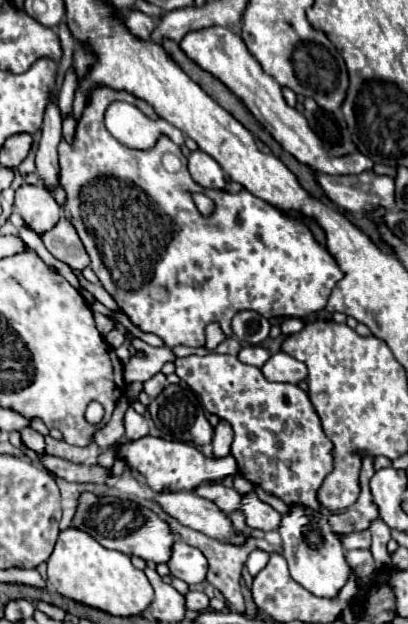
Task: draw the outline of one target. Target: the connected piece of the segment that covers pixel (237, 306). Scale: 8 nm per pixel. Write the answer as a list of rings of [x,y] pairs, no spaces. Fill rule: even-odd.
[[[107,86],[97,88],[77,122],[75,142],[67,144],[61,140],[59,164],[61,186],[67,192],[67,202],[63,206],[65,216],[69,216],[77,228],[91,258],[93,272],[139,330],[153,332],[165,342],[163,348],[153,348],[135,338],[131,344],[143,356],[131,356],[123,368],[125,380],[149,380],[149,376],[157,374],[165,362],[175,360],[171,352],[173,346],[205,346],[205,328],[209,322],[217,322],[223,334],[231,336],[231,318],[241,310],[253,310],[265,318],[305,318],[323,310],[333,286],[343,278],[343,272],[333,256],[329,256],[327,248],[315,242],[311,230],[301,220],[281,212],[247,190],[229,194],[225,190],[201,188],[189,176],[187,158],[181,154],[181,148],[167,136],[161,136],[149,152],[125,148],[109,136],[103,124],[103,112],[115,100],[125,100],[145,114],[155,114],[145,100],[125,90],[113,90]],[[191,192],[203,192],[215,202],[215,210],[207,218],[197,210]]]

